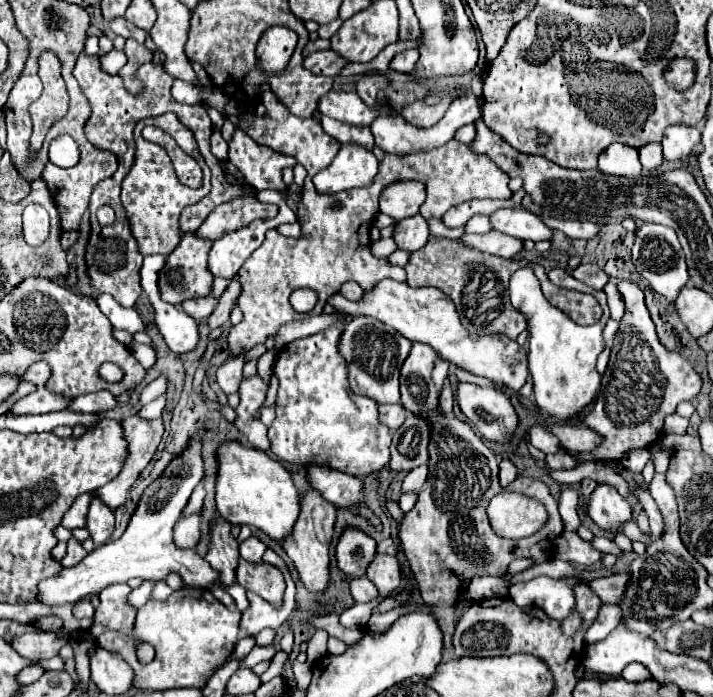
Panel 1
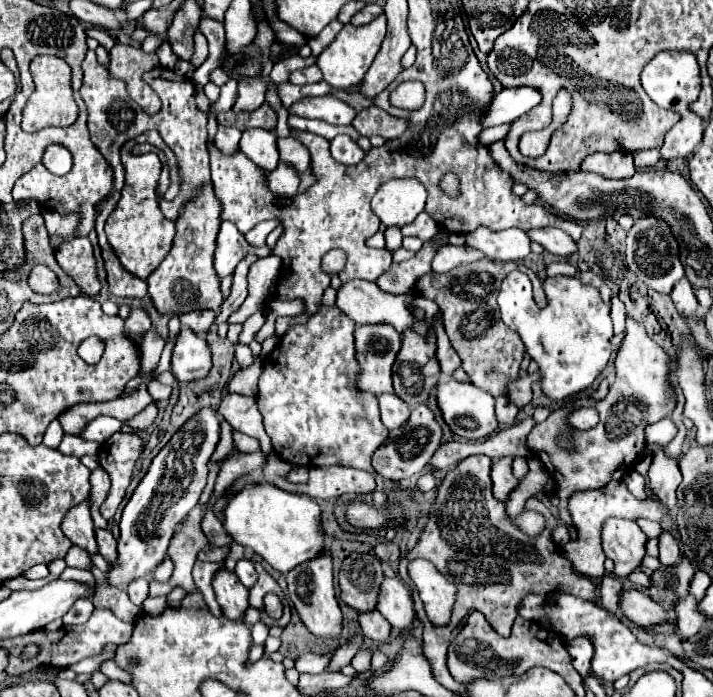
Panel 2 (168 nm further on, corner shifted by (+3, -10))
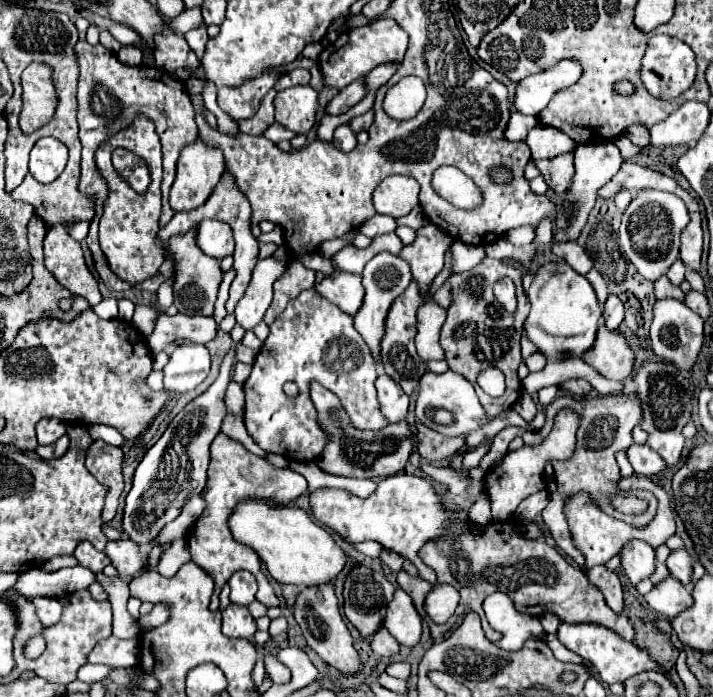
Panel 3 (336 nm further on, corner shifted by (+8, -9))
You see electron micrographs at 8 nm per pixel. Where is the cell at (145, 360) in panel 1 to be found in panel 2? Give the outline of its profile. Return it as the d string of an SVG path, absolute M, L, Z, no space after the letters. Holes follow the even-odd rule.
M152 380L152 382L148 384L148 392L150 392L150 396L152 396L154 400L166 400L171 395L172 387L166 386L166 384L158 382L158 380Z

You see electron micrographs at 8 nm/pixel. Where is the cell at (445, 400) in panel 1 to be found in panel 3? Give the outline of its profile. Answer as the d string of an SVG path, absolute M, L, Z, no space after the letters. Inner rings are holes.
M311 385L311 399L319 411L319 423L329 433L329 443L325 445L323 455L319 457L317 465L331 473L331 475L343 475L343 477L361 477L361 479L373 479L381 481L385 477L391 477L405 469L411 453L413 453L413 431L409 423L403 419L399 423L391 423L379 431L359 431L349 425L349 419L345 411L339 405L339 399L321 385Z

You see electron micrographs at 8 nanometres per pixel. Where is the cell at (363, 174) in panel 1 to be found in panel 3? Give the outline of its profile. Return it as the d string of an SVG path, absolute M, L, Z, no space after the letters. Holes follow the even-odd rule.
M339 125L337 129L335 129L335 133L333 133L333 145L337 147L337 149L341 149L341 151L351 151L351 149L355 149L355 145L357 145L357 139L355 139L355 133L349 129L349 125Z

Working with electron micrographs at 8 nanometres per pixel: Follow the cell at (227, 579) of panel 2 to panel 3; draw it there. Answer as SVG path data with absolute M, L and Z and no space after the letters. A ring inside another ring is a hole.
M227 605L223 611L223 633L227 637L243 637L243 639L251 639L255 629L255 621L249 615L245 605Z

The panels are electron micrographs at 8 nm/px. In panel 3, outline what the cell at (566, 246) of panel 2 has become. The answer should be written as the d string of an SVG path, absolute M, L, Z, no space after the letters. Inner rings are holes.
M565 241L565 243L551 243L551 251L561 259L565 261L567 265L571 265L577 273L585 275L591 267L593 267L593 261L591 257L585 253L585 249L575 243L575 241Z

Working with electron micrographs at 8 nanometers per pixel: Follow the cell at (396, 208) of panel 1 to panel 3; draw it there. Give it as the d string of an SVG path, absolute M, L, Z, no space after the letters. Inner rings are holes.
M393 175L375 187L373 205L377 213L399 219L419 203L417 195L419 183L413 177Z

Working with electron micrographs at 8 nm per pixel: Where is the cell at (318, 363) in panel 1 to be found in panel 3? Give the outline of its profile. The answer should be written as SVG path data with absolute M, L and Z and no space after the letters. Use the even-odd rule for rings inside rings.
M307 289L295 301L291 301L289 307L275 319L275 323L271 325L271 333L255 359L253 371L243 385L245 397L247 397L247 405L245 405L247 433L267 453L277 453L277 455L283 455L293 461L317 461L319 453L323 453L329 437L317 421L317 409L309 395L311 381L317 381L319 385L323 385L325 389L329 389L331 393L335 393L339 397L341 407L349 415L355 429L383 429L387 425L387 421L383 419L383 415L379 411L379 403L377 403L377 395L375 395L375 379L377 379L375 361L373 361L365 341L361 339L361 335L355 331L353 317L343 313L331 301L323 299L323 295L319 295L315 289ZM291 379L299 385L299 391L301 391L299 397L295 397L295 399L289 399L281 389L283 383L291 381Z

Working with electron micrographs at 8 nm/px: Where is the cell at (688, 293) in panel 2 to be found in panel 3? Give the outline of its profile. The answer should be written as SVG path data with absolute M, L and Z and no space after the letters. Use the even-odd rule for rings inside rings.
M677 259L673 265L671 265L671 269L667 271L667 277L669 277L669 281L673 283L673 285L681 285L681 281L685 281L685 265L681 263L681 259Z

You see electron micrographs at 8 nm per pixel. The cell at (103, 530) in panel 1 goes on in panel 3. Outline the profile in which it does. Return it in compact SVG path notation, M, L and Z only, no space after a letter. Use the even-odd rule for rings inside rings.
M121 535L121 539L107 543L105 555L111 559L121 577L135 577L145 567L147 549L135 545L131 539Z

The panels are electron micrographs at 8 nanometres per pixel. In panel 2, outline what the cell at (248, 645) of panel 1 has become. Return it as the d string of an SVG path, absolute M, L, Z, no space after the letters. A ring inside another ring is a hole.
M264 622L254 624L251 629L251 635L254 644L264 644L268 638L268 626Z

